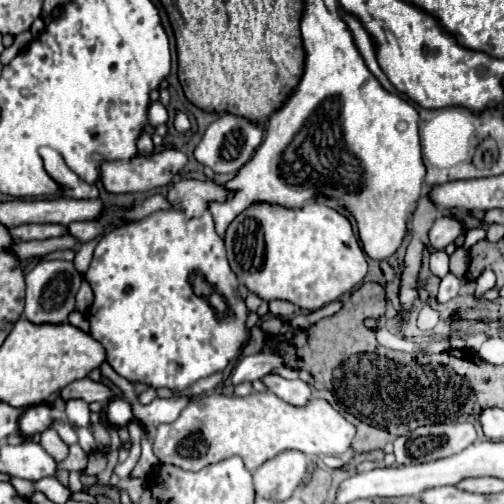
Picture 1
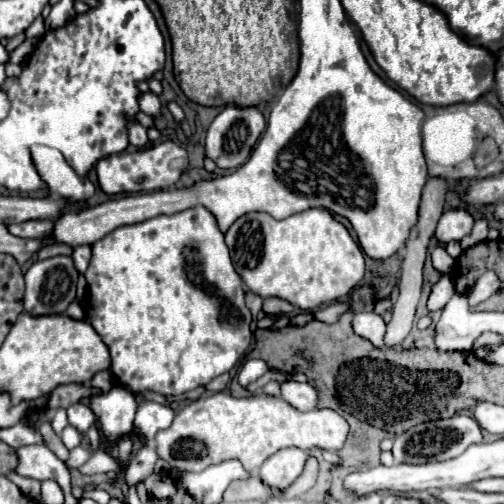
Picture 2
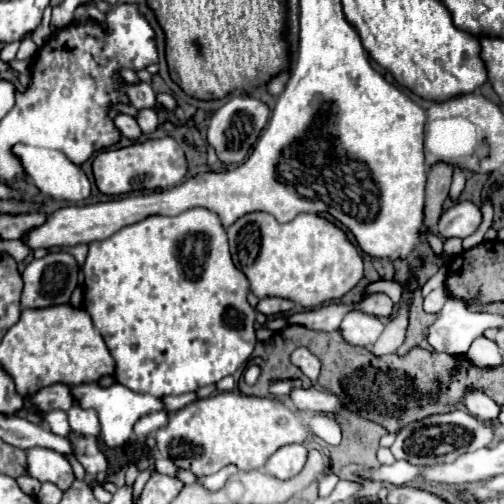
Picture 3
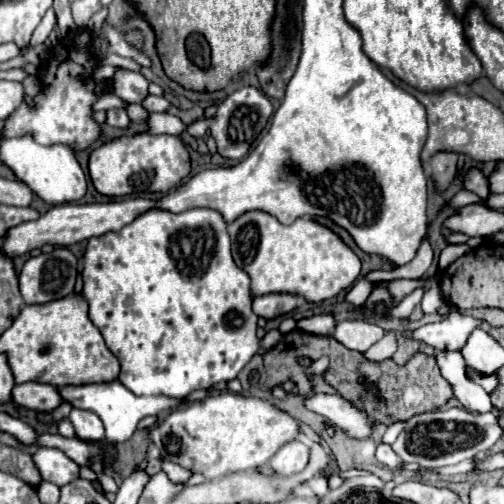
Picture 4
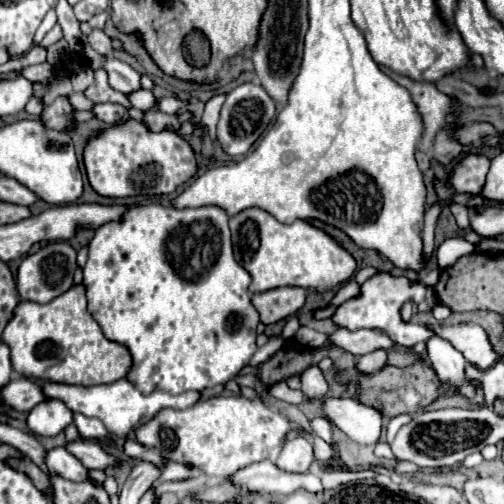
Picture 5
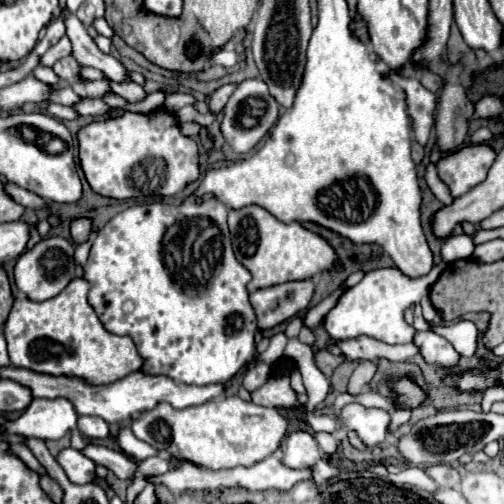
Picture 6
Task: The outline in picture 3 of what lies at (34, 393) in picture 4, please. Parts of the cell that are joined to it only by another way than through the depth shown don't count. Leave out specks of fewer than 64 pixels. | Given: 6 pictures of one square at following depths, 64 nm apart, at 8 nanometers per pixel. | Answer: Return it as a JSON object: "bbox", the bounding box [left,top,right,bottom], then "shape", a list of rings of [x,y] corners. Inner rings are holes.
{"bbox":[30,384,74,412],"shape":[[[54,384],[48,388],[42,388],[38,394],[34,394],[30,400],[42,410],[42,412],[52,412],[52,410],[68,410],[74,404],[74,396],[70,392],[72,388],[66,384]]]}

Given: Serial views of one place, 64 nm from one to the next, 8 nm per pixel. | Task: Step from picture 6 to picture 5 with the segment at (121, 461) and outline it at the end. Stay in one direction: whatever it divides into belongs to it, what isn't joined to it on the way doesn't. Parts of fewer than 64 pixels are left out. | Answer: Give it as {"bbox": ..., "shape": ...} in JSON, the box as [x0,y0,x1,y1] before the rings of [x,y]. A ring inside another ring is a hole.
{"bbox":[64,440,116,468],"shape":[[[76,440],[76,442],[66,442],[64,446],[72,456],[76,456],[84,468],[106,468],[110,464],[116,464],[116,458],[106,454],[96,442],[88,442],[88,440]]]}

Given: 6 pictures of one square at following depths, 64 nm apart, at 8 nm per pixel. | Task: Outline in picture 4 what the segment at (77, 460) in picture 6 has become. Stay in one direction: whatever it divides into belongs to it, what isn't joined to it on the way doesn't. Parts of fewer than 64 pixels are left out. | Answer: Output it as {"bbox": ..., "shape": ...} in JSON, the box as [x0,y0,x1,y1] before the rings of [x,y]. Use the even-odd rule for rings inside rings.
{"bbox":[32,448,78,486],"shape":[[[38,448],[32,454],[32,460],[40,472],[40,478],[54,482],[56,486],[64,486],[66,482],[78,478],[78,464],[56,448]]]}

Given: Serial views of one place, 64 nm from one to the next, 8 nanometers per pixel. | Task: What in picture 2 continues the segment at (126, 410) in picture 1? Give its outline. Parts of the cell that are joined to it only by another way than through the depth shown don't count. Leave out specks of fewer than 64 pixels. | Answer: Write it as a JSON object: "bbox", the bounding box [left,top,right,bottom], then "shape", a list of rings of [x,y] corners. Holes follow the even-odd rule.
{"bbox":[92,386,136,442],"shape":[[[114,386],[108,394],[94,396],[92,410],[108,442],[118,442],[124,434],[132,432],[136,398],[128,394],[122,386]]]}

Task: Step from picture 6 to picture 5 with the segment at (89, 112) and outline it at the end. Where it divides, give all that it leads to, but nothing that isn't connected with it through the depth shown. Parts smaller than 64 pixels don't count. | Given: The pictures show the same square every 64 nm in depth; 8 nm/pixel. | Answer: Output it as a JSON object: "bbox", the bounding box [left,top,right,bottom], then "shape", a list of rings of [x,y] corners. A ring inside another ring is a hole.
{"bbox":[94,104,126,126],"shape":[[[96,104],[94,112],[96,112],[96,116],[98,116],[100,120],[104,120],[108,126],[120,124],[120,122],[126,118],[126,110],[124,110],[120,104]]]}

